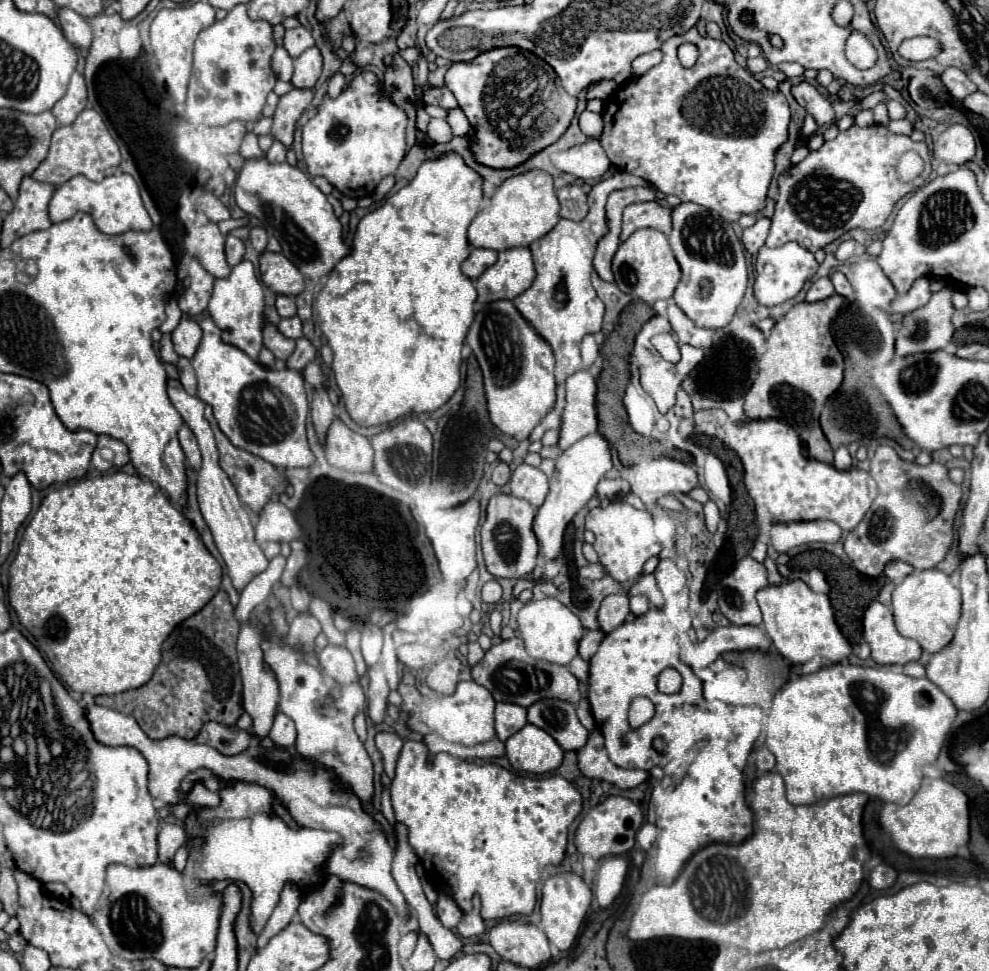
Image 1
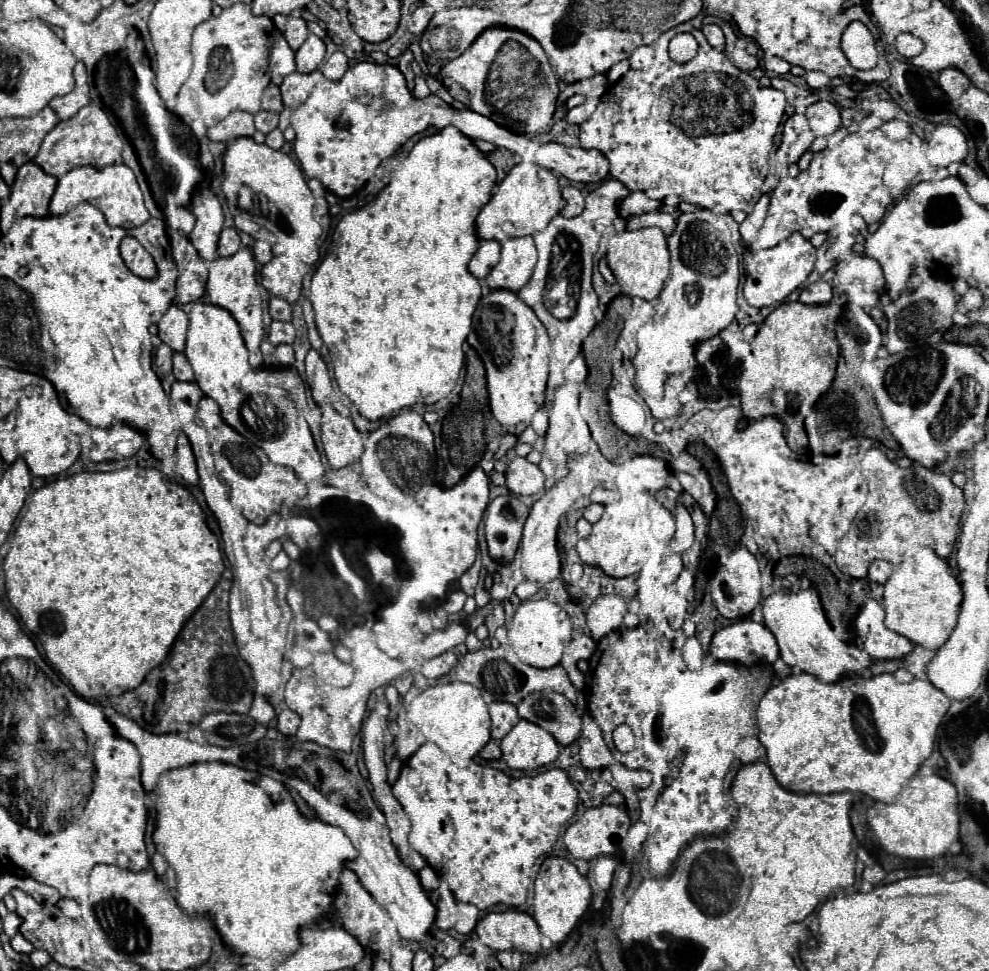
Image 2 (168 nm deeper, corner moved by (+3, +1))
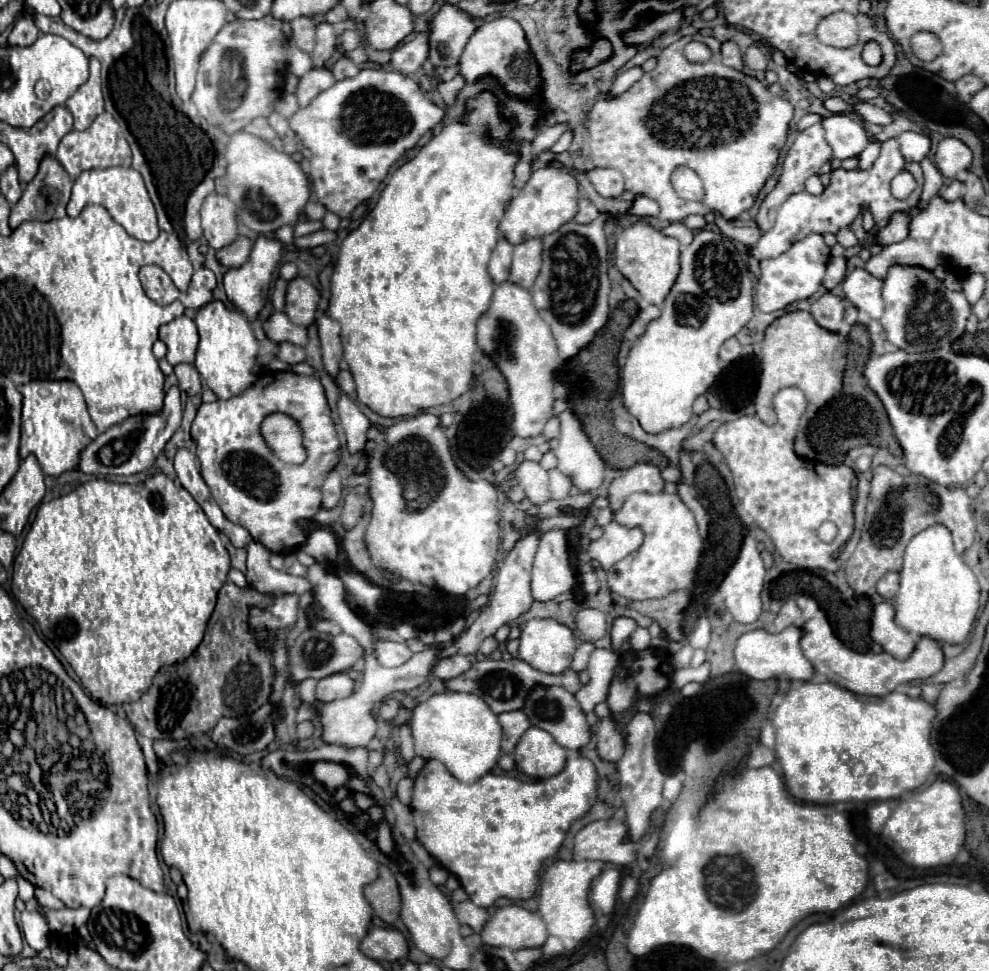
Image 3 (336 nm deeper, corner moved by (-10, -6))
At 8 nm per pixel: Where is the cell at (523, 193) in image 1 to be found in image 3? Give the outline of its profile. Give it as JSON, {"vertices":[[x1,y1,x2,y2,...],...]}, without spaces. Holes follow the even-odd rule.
{"vertices":[[548,166,548,168,534,170,530,180,526,182,526,186,514,194,498,228,500,228,502,238,516,246,524,240,544,238,544,236,556,232,562,224,570,222,576,216,576,212,578,212,578,182,576,182,576,178,566,170]]}

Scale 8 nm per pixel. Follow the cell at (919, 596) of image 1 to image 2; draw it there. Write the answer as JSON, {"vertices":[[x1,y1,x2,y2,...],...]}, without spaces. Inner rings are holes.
{"vertices":[[917,545,905,553,903,561,885,583,885,625,895,633,905,635,913,645,935,651,947,641,951,629,955,629,959,601,959,581,949,573,947,563,937,557,929,545]]}

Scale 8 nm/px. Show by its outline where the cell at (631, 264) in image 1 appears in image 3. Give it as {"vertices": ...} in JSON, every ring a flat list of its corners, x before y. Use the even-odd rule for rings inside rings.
{"vertices":[[639,220,618,236,614,256,618,270,640,292,642,300,654,306,662,306,680,272,680,242,676,238,664,236,662,232,648,226,648,223]]}

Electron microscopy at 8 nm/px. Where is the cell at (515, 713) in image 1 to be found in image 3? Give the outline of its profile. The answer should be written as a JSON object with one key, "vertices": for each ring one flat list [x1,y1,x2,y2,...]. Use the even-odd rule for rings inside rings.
{"vertices":[[516,710,516,712,504,712,498,716,498,722,502,724,504,730,504,738,502,738,502,752,512,754,518,740,522,738,522,734,532,726,526,712,524,710]]}

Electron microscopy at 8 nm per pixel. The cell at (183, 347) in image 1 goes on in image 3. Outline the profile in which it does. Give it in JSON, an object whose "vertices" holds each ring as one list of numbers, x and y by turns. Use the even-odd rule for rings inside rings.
{"vertices":[[180,316,172,320,170,324,164,324,160,328,160,340,168,346,166,360,176,366,176,364,194,364,194,354,198,346,198,330,194,320,188,316]]}

